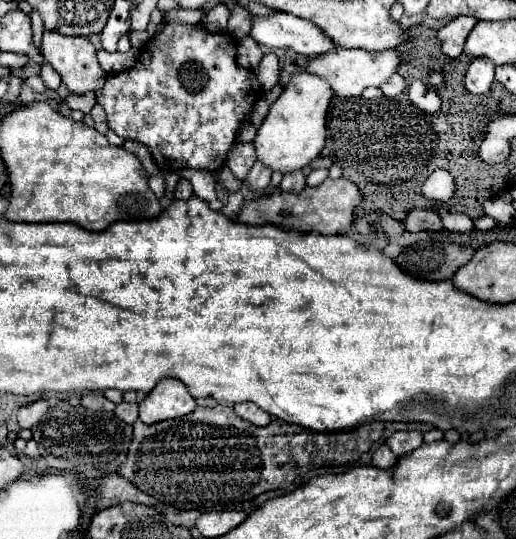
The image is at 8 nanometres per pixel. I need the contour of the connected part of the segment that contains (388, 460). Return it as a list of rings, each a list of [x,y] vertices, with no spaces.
[[[380,444],[380,446],[374,450],[374,454],[372,454],[372,464],[378,466],[378,468],[382,468],[382,470],[394,466],[396,460],[398,460],[398,458],[394,456],[394,452],[392,452],[386,444]]]

